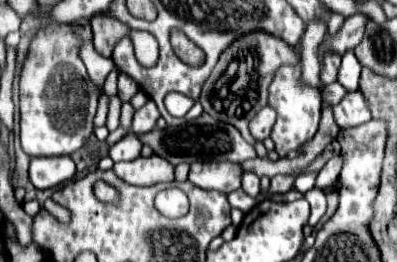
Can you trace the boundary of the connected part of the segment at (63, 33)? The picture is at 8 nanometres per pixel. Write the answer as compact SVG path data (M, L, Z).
M44 25L36 31L30 41L26 61L20 69L20 139L22 149L30 157L56 157L72 155L94 131L94 115L102 89L92 83L82 59L80 59L82 39L78 39L70 25Z

